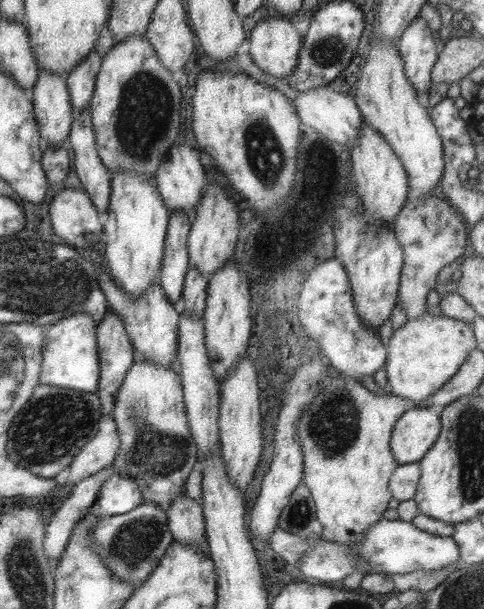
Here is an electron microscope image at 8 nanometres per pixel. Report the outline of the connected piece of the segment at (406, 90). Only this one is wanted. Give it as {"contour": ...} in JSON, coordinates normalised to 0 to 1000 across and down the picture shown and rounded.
{"contour":[[[773,62],[752,102],[748,120],[733,136],[731,161],[752,200],[777,212],[831,263],[845,291],[847,322],[893,320],[895,309],[911,297],[917,281],[915,235],[888,195],[884,179],[868,172],[866,154],[855,149],[835,120],[835,100],[820,74]]]}

